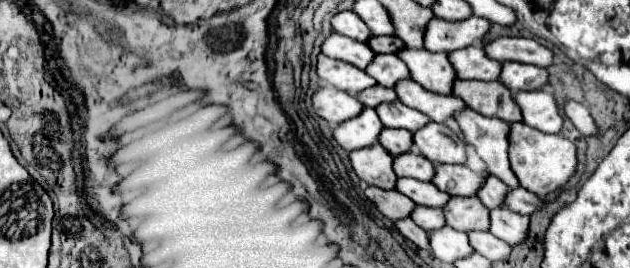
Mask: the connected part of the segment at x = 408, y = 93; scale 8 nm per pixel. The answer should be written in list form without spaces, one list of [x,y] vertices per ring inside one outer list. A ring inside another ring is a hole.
[[[402,80],[402,84],[396,84],[394,90],[398,90],[398,98],[402,104],[430,116],[430,120],[434,120],[434,122],[446,122],[454,114],[468,108],[458,96],[454,96],[454,94],[438,96],[434,92],[426,92],[414,80]]]

